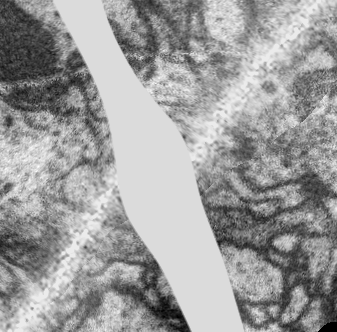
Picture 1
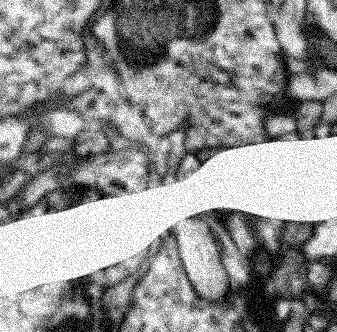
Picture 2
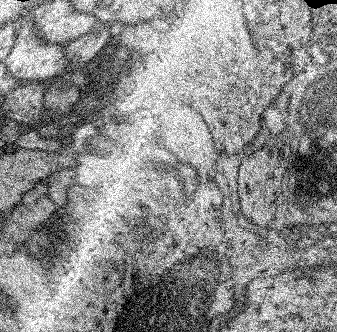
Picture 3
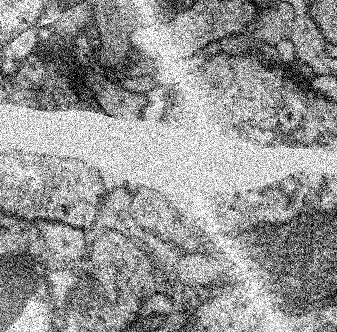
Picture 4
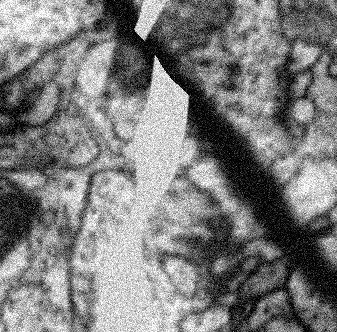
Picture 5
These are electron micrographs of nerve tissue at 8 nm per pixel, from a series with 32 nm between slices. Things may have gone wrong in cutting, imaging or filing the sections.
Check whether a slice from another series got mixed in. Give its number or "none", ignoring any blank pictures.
none

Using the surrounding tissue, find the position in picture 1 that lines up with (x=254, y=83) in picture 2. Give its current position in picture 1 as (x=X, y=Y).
(x=336, y=174)

